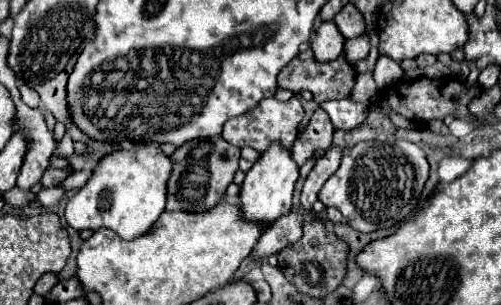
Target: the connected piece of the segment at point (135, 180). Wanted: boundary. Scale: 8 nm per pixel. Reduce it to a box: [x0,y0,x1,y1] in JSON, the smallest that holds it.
[65,143,171,239]

